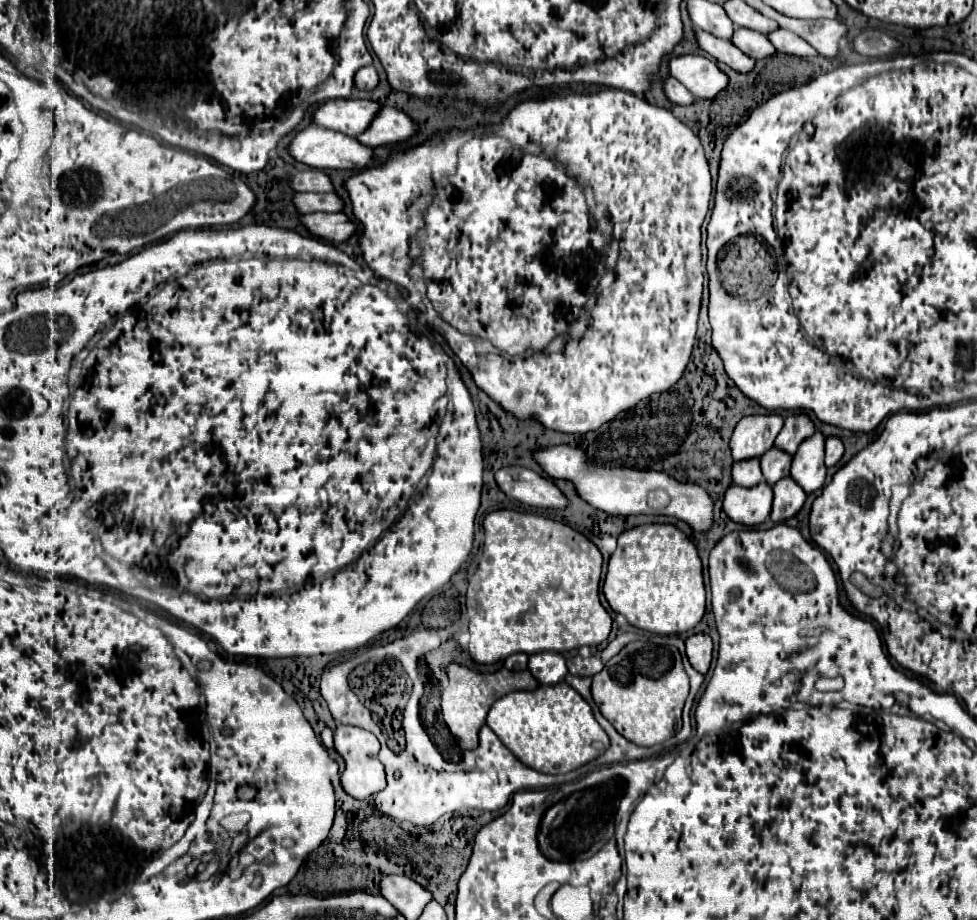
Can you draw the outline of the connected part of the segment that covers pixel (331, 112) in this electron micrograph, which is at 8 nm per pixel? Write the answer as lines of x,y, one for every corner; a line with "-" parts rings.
332,99
314,113
314,123
358,137
370,127
380,109
382,105
370,99

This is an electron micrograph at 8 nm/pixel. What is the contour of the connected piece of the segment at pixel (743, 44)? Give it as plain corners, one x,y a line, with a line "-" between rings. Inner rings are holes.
744,27
736,29
736,33
732,37
732,43
738,49
742,49
748,57
754,57
754,59
772,57
776,53
776,47
772,47
772,43
766,35
760,35
760,33
744,29

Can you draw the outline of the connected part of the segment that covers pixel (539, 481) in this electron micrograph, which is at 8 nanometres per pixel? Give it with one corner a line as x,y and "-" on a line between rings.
502,467
496,473
498,487
520,503
526,503
536,509
566,509
568,499
548,477
538,475
526,467

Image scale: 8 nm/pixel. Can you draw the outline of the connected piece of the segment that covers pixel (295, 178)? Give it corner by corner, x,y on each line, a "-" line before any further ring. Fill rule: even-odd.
320,169
300,171
292,175
290,183
296,191
312,191
312,193
332,193
334,191
332,179
326,173
322,173

